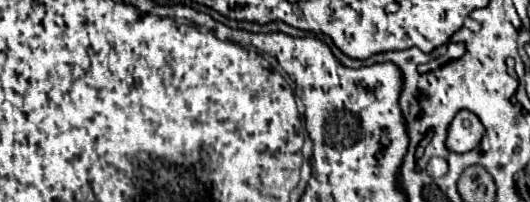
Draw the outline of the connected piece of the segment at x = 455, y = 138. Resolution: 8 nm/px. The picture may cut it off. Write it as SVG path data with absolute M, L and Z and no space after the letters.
M458 111L448 127L446 147L456 153L464 153L476 149L484 135L484 125L472 111Z

